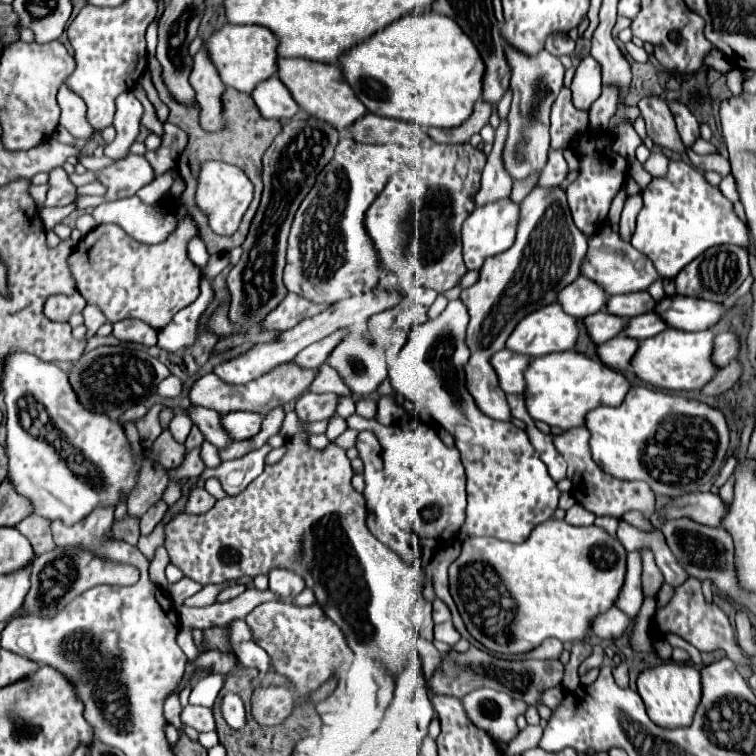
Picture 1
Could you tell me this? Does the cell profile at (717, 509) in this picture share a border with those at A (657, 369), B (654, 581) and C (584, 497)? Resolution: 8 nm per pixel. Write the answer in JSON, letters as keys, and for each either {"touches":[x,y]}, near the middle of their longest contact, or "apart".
{"A":"apart","B":"apart","C":{"touches":[654,504]}}

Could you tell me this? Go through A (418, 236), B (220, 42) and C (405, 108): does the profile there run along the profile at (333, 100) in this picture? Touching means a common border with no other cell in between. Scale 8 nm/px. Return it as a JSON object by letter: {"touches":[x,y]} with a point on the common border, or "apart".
{"A":{"touches":[355,121]},"B":{"touches":[276,66]},"C":{"touches":[351,88]}}

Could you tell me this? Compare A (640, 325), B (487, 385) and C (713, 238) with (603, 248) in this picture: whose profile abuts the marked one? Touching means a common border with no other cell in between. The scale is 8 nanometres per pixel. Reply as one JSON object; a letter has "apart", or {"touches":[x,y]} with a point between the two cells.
{"A":"apart","B":{"touches":[583,256]},"C":{"touches":[646,257]}}

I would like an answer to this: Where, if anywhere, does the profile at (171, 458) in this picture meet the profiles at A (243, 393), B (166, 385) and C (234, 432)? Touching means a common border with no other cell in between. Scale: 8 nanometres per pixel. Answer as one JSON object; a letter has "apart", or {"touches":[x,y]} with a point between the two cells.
{"A":"apart","B":"apart","C":"apart"}

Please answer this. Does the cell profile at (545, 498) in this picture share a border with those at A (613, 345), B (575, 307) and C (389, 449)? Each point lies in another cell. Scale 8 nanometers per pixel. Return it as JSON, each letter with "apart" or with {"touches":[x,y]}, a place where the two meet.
{"A":"apart","B":"apart","C":{"touches":[465,483]}}

